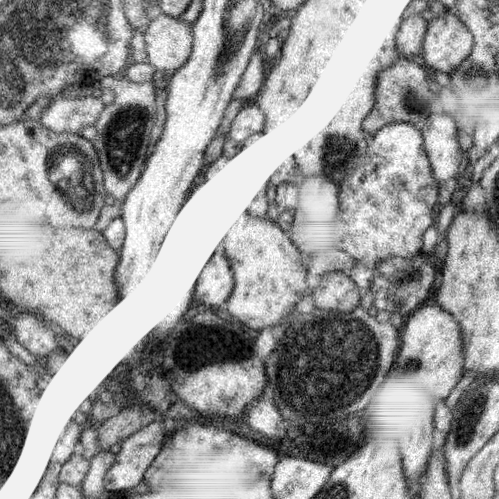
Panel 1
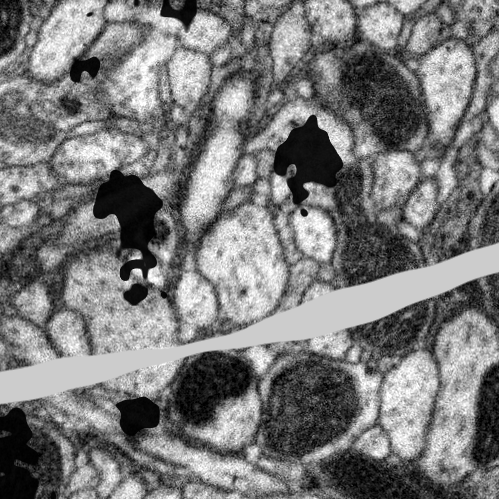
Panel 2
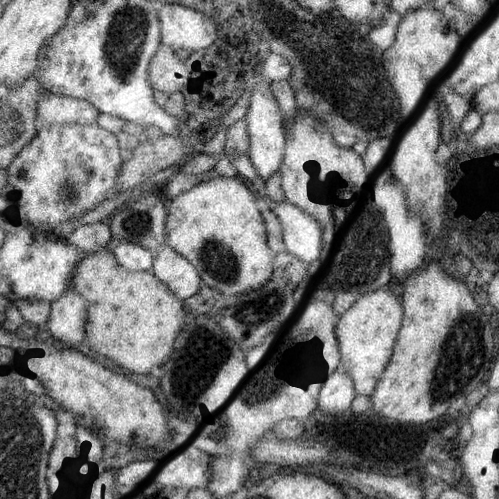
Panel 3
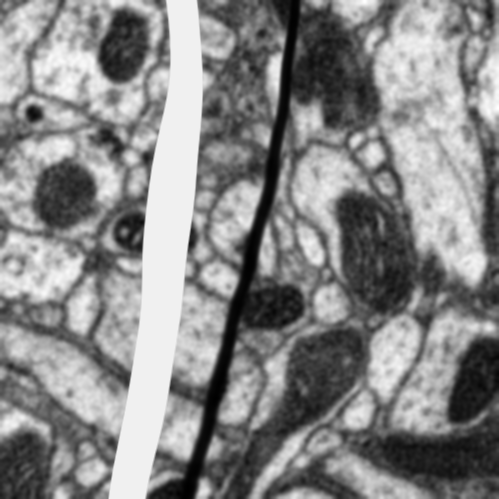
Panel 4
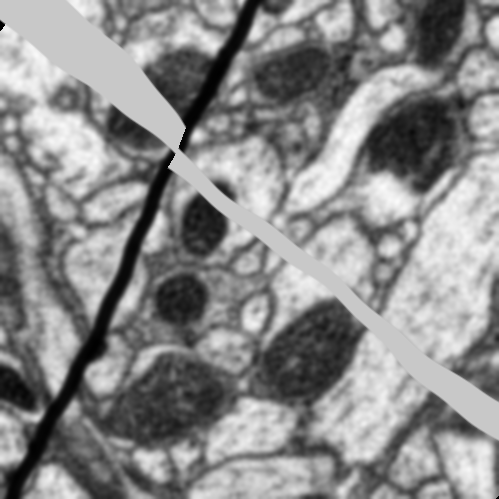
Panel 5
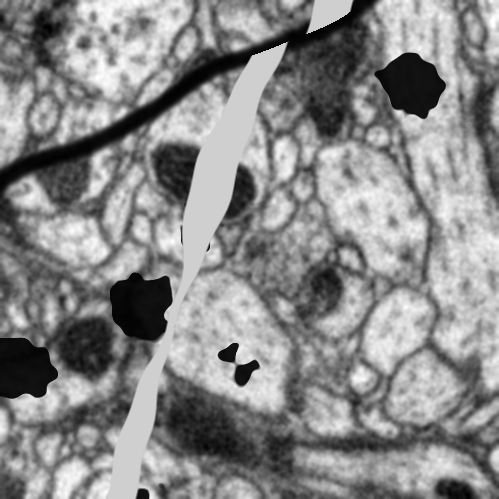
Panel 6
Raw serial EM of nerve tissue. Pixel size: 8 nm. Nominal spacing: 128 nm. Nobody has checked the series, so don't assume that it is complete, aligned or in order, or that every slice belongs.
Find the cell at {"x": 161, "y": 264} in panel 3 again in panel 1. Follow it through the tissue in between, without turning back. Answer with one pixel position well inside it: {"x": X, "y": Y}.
{"x": 216, "y": 281}

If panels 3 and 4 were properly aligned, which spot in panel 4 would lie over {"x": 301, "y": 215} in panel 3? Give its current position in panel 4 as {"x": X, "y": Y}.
{"x": 306, "y": 210}

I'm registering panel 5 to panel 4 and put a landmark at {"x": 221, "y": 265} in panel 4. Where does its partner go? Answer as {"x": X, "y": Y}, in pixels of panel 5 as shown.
{"x": 164, "y": 216}

